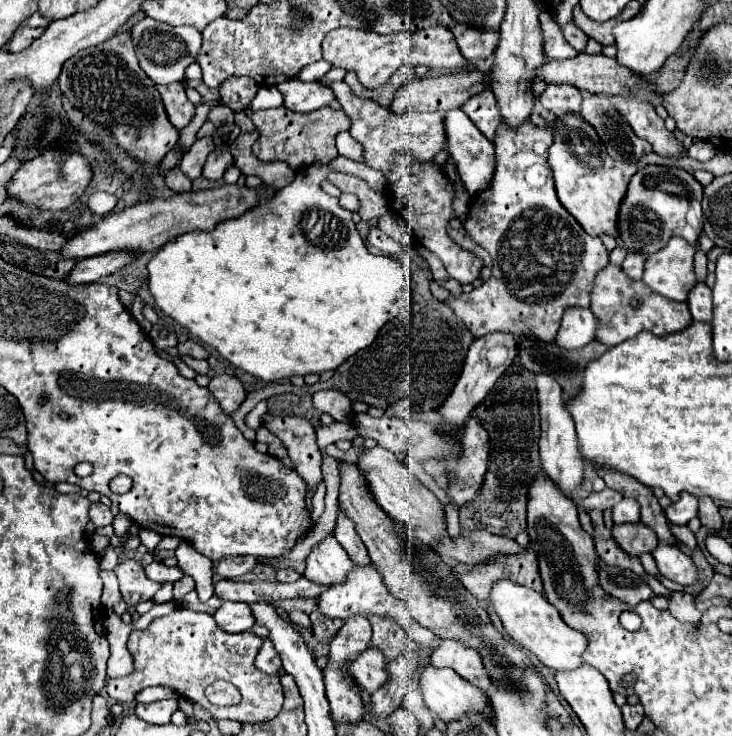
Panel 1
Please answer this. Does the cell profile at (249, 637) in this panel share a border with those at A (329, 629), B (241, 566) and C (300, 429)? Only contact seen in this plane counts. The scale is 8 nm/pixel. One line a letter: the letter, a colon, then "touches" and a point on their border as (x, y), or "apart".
A: apart
B: apart
C: apart

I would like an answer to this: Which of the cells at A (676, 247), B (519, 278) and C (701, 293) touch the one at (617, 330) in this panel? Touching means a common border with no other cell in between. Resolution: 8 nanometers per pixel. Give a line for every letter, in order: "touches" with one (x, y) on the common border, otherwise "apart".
A: touches (660, 294)
B: touches (594, 282)
C: touches (690, 311)

